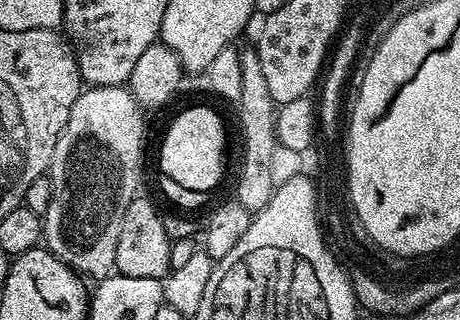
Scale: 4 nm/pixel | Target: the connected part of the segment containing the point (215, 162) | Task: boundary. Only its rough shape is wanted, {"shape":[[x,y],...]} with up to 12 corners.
{"shape":[[187,107],[167,127],[159,171],[186,189],[224,182],[220,112]]}

